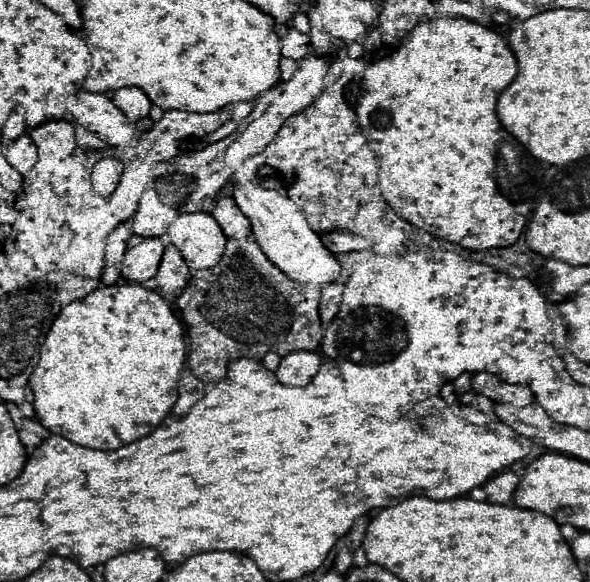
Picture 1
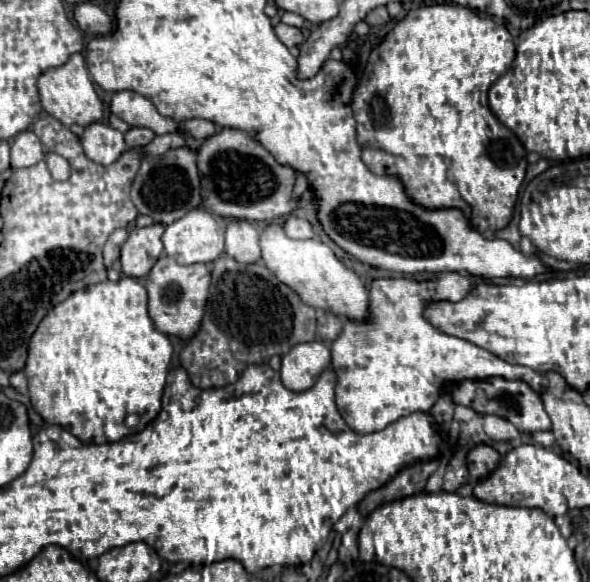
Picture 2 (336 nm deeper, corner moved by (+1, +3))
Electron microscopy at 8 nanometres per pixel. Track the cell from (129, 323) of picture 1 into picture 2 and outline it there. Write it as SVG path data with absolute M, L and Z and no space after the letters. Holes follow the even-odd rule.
M124 275L118 281L104 281L74 291L66 301L54 305L30 337L24 375L28 377L32 407L46 423L66 427L84 443L102 443L102 435L108 441L120 441L122 437L144 429L158 415L170 357L170 339L164 333L158 333L148 317L146 287L138 279ZM130 413L140 417L140 423L134 429L124 425L124 419Z

